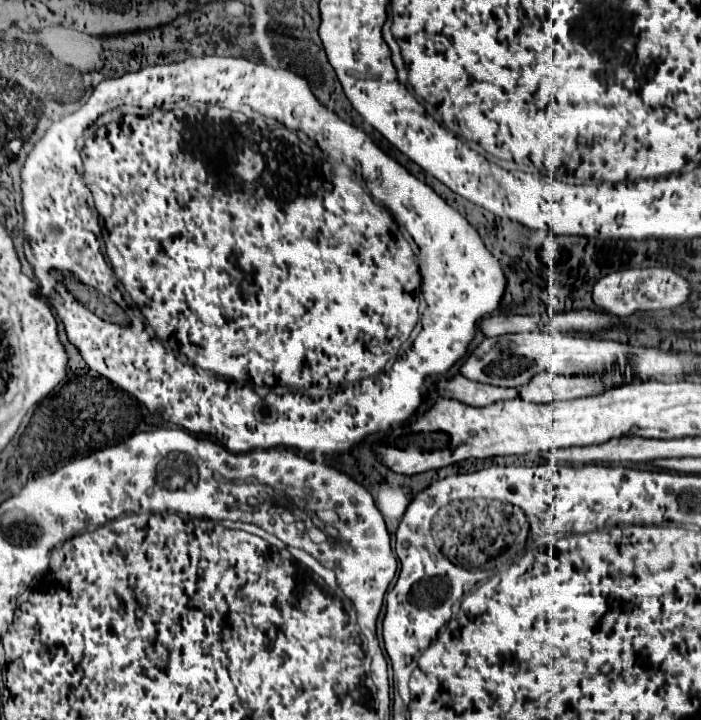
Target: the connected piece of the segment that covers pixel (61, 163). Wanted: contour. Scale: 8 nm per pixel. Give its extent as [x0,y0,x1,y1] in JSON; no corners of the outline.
[20,56,508,454]

